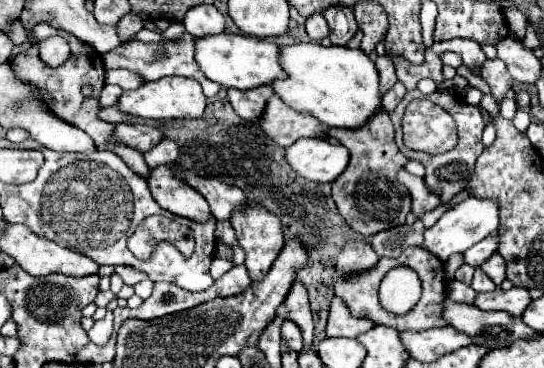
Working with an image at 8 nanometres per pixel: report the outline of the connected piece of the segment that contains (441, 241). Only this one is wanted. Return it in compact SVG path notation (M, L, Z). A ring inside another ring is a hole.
M468 197L466 201L462 201L462 203L454 205L452 209L448 209L438 219L438 223L434 227L426 229L422 247L428 249L430 253L434 253L436 257L440 257L442 261L446 261L452 253L464 253L466 249L470 249L472 245L476 245L484 237L496 233L498 221L500 221L500 205L494 199Z

